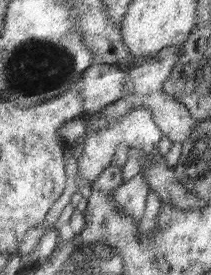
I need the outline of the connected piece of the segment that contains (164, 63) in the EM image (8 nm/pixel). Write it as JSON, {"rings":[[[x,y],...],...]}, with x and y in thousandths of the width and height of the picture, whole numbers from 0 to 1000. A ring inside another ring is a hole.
{"rings":[[[825,171],[697,215],[668,244],[597,251],[635,295],[635,302],[602,302],[597,360],[616,360],[616,345],[706,345],[763,331],[839,229],[844,185]]]}

